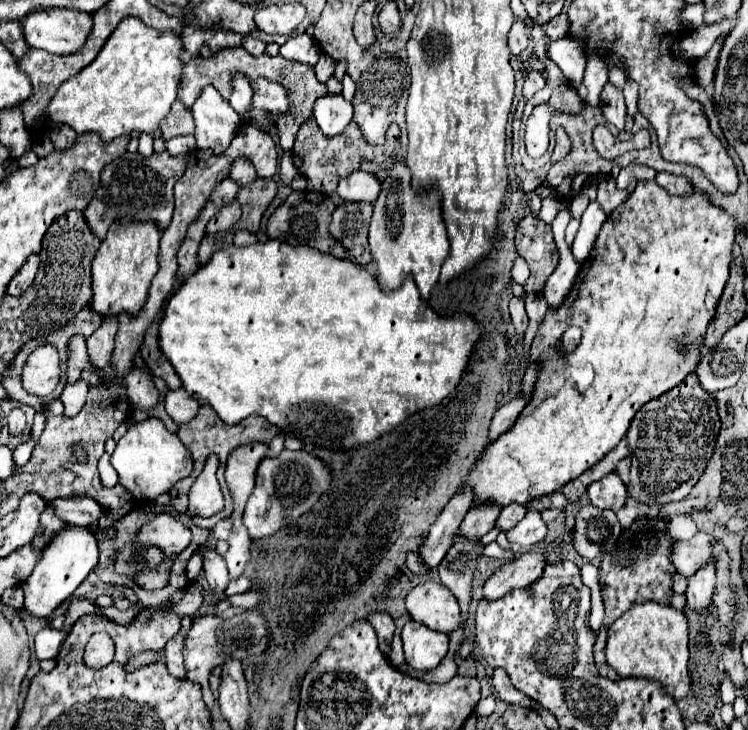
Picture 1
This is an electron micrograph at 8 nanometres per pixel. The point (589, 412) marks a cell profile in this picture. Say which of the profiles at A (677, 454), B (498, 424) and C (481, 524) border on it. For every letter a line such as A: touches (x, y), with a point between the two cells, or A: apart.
A: touches (654, 398)
B: touches (514, 422)
C: touches (487, 503)

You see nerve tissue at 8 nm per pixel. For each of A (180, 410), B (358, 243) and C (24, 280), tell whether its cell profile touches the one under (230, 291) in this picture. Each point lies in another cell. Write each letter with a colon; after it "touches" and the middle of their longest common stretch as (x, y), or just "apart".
A: touches (190, 394)
B: touches (353, 261)
C: apart

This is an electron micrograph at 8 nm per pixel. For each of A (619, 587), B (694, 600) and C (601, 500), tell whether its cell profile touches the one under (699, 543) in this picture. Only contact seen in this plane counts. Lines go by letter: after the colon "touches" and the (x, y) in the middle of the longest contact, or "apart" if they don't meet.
A: touches (671, 559)
B: touches (701, 568)
C: apart

